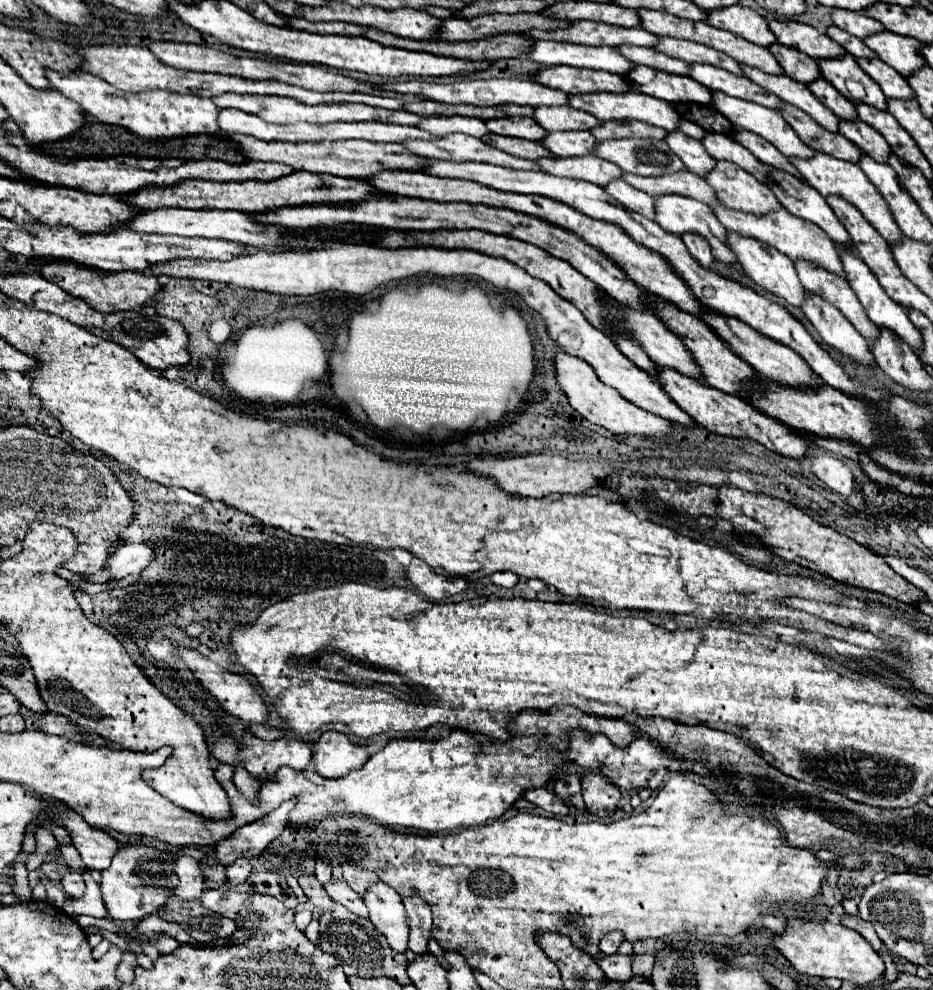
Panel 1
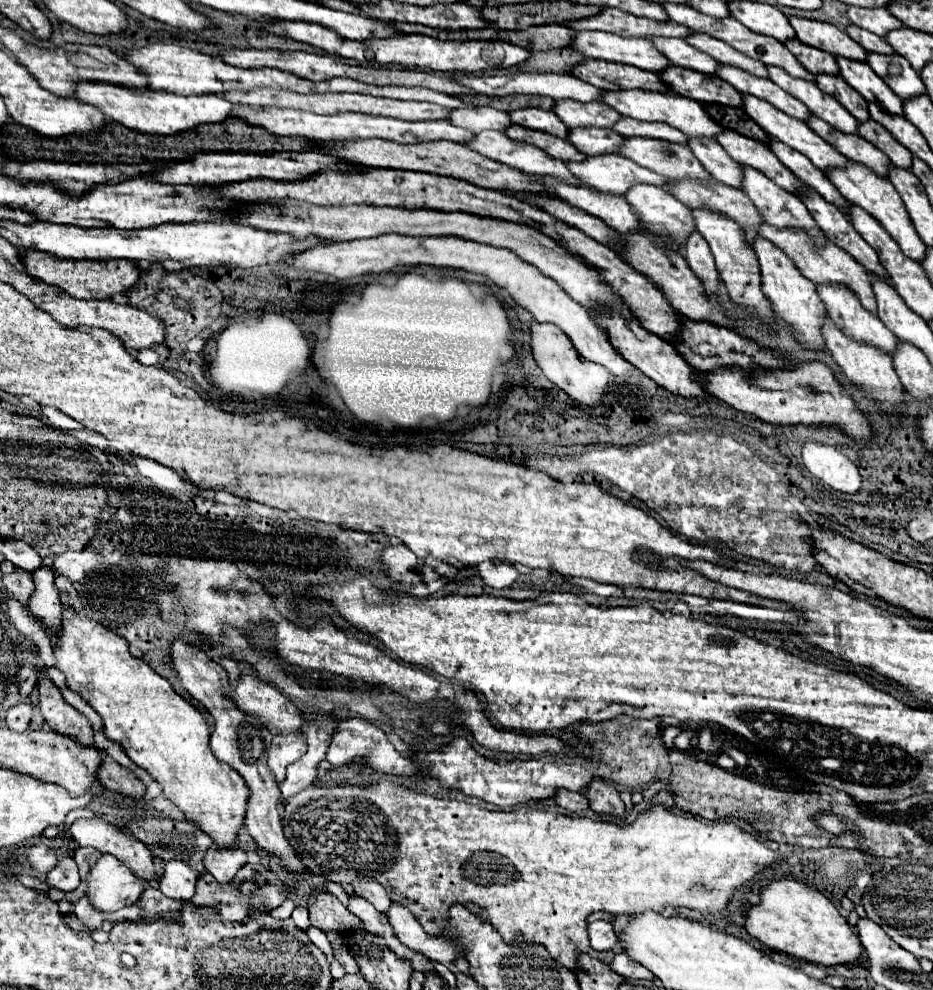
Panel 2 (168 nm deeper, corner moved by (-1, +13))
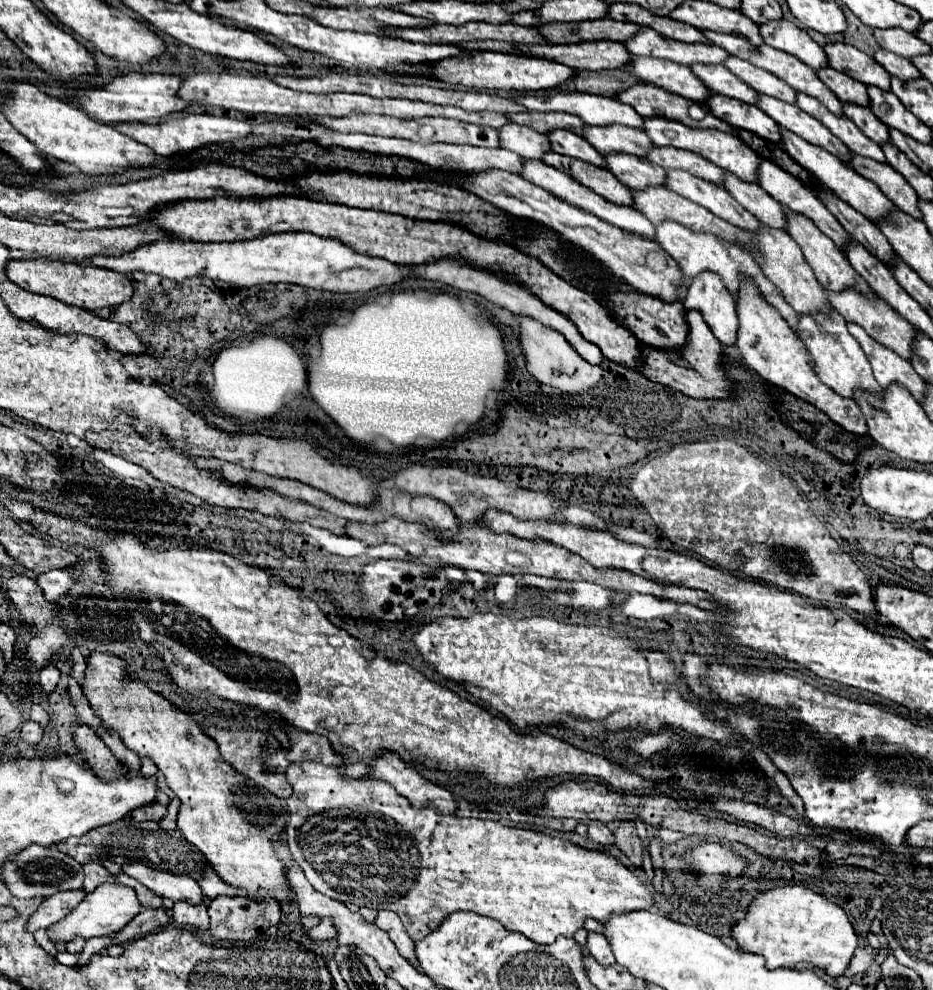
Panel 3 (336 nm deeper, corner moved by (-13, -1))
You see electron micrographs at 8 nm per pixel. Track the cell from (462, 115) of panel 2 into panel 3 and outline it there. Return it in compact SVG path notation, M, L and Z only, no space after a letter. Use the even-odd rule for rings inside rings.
M512 122L498 128L498 138L502 142L502 148L522 154L522 158L540 160L542 154L550 150L550 142L546 134L540 134L528 126L520 126Z

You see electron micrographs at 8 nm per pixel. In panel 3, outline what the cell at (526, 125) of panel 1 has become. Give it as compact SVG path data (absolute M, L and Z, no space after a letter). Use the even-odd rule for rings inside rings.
M552 130L550 134L546 134L550 138L552 150L564 156L572 156L578 160L584 160L588 164L594 166L602 166L606 168L606 162L602 158L602 154L598 154L582 136L570 132L570 130Z

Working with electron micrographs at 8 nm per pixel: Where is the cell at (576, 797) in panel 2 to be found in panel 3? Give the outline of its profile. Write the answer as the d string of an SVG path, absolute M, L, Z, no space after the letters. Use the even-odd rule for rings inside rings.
M588 822L588 836L598 842L598 844L614 844L614 836L612 836L612 830L608 828L608 824L602 824L602 822Z

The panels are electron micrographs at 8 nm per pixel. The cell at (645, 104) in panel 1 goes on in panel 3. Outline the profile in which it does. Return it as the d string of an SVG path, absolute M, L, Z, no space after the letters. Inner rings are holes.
M654 116L654 118L644 118L644 128L642 128L650 140L656 144L656 146L674 146L674 148L684 148L684 150L690 150L690 152L696 152L700 154L702 158L714 162L716 166L736 174L740 180L746 180L746 182L756 182L756 168L758 168L758 162L760 162L760 156L748 148L740 138L736 138L734 134L728 134L728 132L720 132L720 130L700 130L700 128L690 128L690 126L684 126L682 122L678 120L666 120L664 116Z

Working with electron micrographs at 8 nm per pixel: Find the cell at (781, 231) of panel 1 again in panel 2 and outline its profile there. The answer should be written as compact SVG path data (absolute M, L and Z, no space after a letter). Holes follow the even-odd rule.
M770 224L760 226L760 236L770 240L774 246L778 246L794 262L794 266L800 270L802 276L806 276L814 284L842 284L842 286L846 286L848 290L852 290L858 296L860 304L868 312L876 314L876 298L874 298L874 292L872 292L870 274L848 252L844 252L836 244L824 244L820 250L816 250L814 244L810 244L810 236L806 236L806 232L800 232L800 230L794 232L794 230L786 230L786 228L778 230Z

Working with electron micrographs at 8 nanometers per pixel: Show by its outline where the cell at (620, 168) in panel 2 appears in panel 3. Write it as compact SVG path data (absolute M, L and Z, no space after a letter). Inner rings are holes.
M648 186L646 190L632 190L632 194L634 194L634 208L638 212L642 212L652 224L658 224L658 222L668 218L668 220L676 220L676 222L680 222L680 224L696 230L696 232L712 232L712 234L716 234L716 236L720 236L728 242L734 242L734 240L742 240L744 244L748 242L748 236L740 228L736 228L730 222L718 218L716 214L712 214L704 206L698 206L696 202L690 202L688 198L682 198L680 194L668 190L666 186Z

